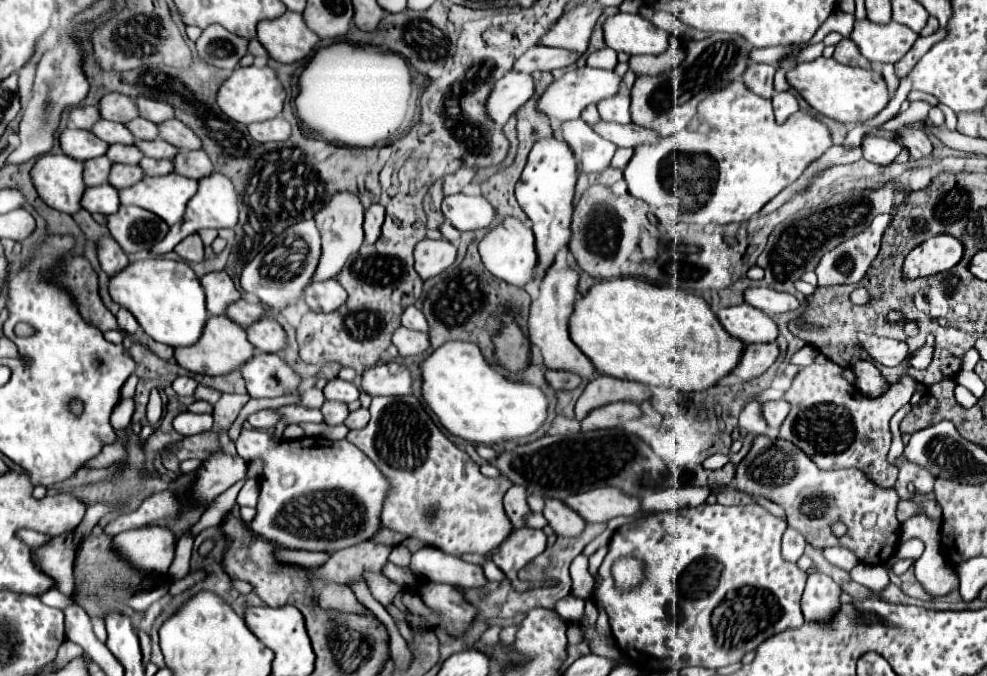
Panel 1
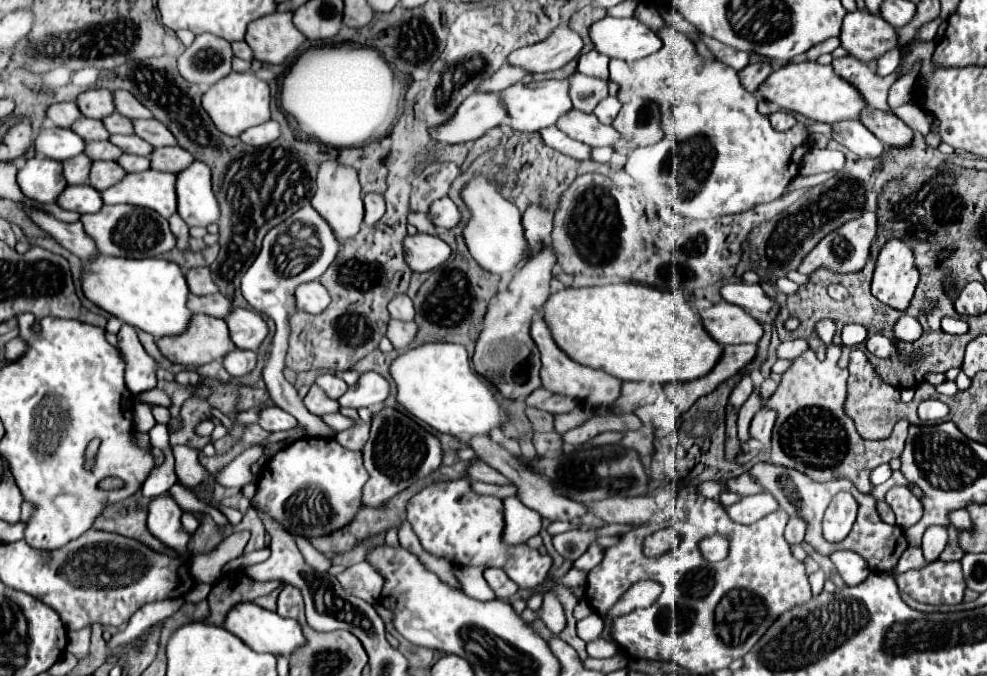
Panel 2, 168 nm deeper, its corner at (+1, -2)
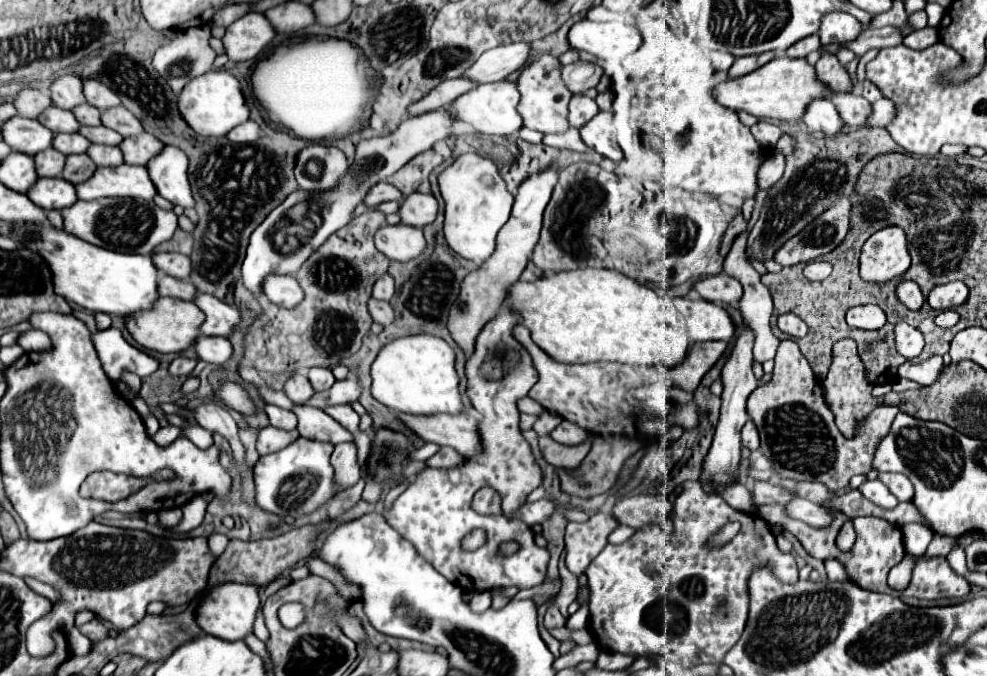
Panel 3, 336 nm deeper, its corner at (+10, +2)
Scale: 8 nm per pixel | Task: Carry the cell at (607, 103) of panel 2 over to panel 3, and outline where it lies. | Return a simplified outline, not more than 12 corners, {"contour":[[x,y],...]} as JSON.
{"contour":[[573,95],[571,125],[581,129],[599,113],[595,99]]}

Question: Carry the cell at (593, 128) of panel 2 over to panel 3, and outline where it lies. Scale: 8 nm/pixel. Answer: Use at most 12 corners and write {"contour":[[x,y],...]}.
{"contour":[[535,55],[521,71],[519,113],[529,129],[571,129],[561,63]]}

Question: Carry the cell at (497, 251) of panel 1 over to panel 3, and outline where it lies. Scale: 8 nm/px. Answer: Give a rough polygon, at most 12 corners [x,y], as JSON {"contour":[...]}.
{"contour":[[461,155],[439,175],[445,239],[481,265],[511,215],[495,163]]}

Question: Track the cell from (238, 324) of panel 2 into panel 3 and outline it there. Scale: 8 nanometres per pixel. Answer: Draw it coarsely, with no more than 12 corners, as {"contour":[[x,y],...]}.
{"contour":[[199,293],[205,313],[201,335],[229,337],[239,309]]}

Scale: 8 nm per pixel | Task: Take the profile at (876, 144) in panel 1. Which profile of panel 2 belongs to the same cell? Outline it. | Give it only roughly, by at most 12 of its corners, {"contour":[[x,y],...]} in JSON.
{"contour":[[858,119],[834,123],[832,139],[858,157],[884,145]]}

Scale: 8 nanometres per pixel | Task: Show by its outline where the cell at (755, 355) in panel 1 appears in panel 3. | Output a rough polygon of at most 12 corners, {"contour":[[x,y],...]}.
{"contour":[[727,341],[693,343],[683,365],[667,371],[693,393],[725,353]]}

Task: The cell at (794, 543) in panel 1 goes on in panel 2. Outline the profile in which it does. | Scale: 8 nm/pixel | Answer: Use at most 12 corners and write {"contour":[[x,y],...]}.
{"contour":[[790,517],[784,537],[790,545],[802,543],[806,521]]}

